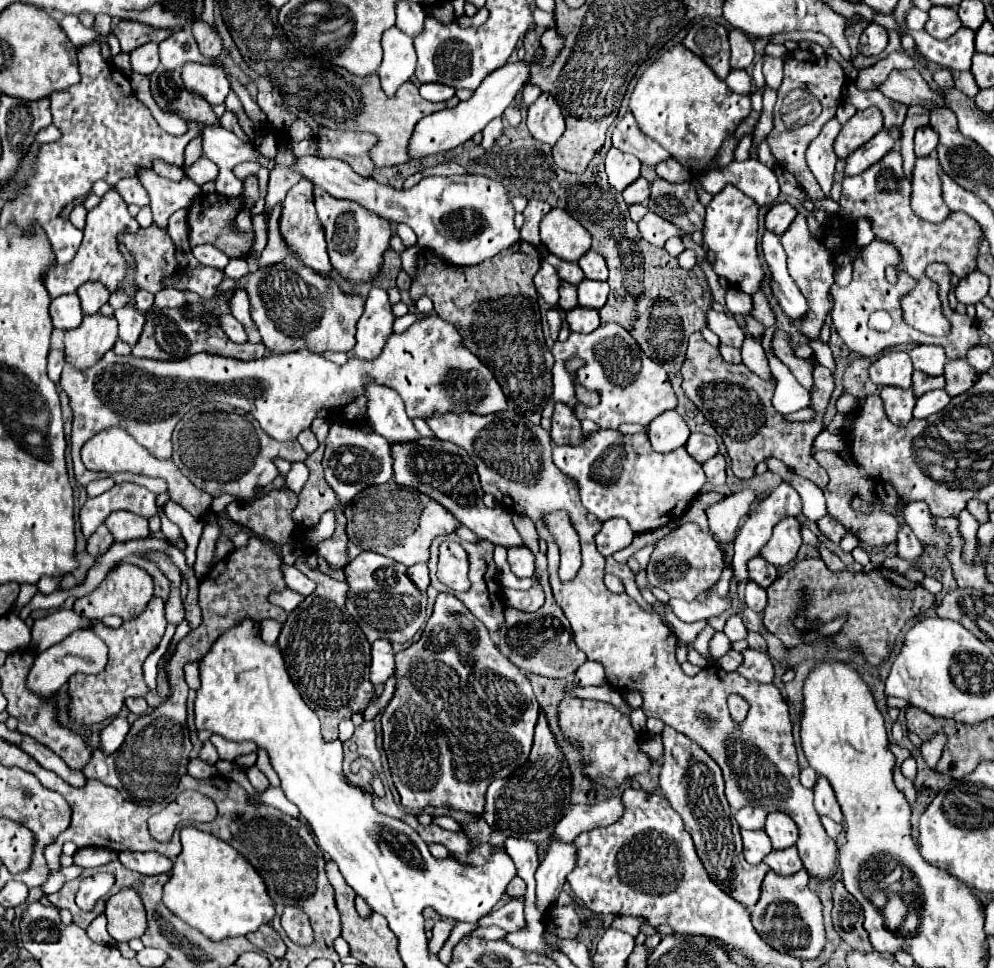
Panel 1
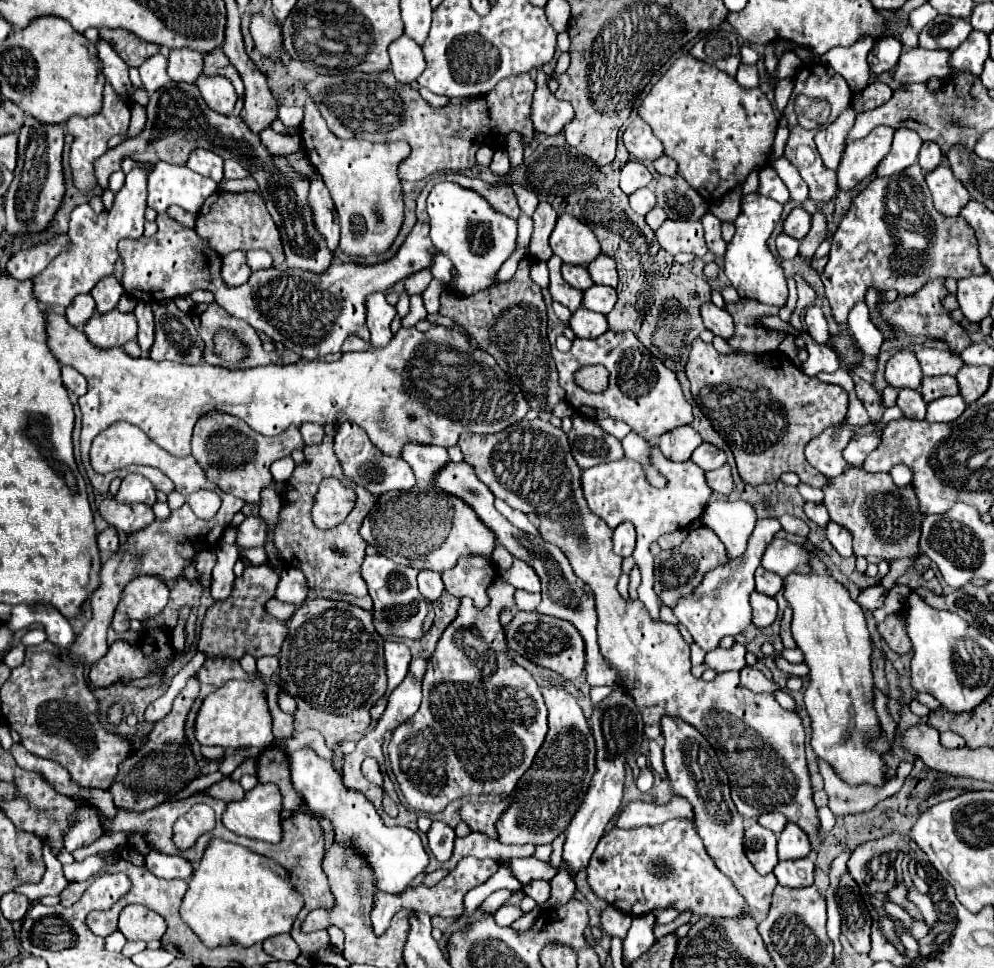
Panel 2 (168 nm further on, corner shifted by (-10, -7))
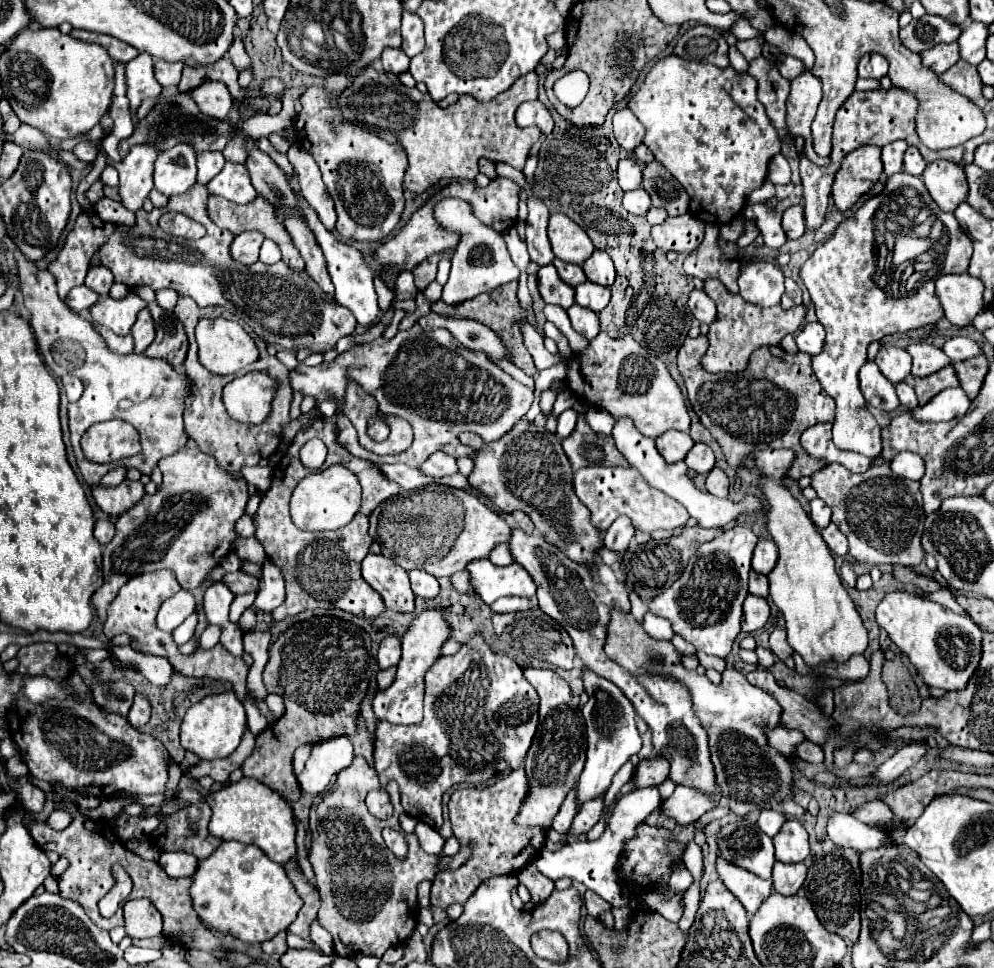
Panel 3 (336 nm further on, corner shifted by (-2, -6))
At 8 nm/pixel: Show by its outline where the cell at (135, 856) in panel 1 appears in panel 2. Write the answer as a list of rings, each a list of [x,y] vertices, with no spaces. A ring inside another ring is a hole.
[[[152,850],[150,854],[144,856],[144,866],[158,878],[172,880],[172,878],[182,878],[188,880],[192,874],[192,864],[180,856],[168,856],[162,852]]]

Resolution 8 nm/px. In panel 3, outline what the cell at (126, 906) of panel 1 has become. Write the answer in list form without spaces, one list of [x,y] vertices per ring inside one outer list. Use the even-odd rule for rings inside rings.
[[[134,899],[124,903],[126,933],[130,937],[156,937],[162,933],[162,915],[146,899]]]

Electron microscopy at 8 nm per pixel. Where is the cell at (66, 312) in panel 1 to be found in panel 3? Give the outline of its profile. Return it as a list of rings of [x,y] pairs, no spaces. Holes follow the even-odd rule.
[[[80,285],[80,287],[74,287],[74,289],[68,293],[66,305],[68,305],[72,311],[80,313],[80,311],[84,311],[84,309],[90,309],[98,299],[100,299],[100,295],[98,295],[96,291],[88,289],[86,285]]]

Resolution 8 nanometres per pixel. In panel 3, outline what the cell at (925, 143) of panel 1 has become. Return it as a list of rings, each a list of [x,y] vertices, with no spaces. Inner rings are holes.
[[[908,147],[906,153],[904,153],[904,171],[920,177],[924,173],[924,169],[926,169],[926,161],[922,159],[920,151],[914,149],[914,147]]]

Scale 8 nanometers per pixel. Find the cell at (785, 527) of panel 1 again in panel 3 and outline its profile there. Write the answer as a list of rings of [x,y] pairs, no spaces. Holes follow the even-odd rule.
[[[760,539],[756,549],[754,549],[754,557],[752,557],[752,569],[758,571],[758,573],[764,573],[768,575],[774,565],[776,565],[776,559],[778,559],[778,547],[774,545],[774,541],[766,541],[766,539]]]

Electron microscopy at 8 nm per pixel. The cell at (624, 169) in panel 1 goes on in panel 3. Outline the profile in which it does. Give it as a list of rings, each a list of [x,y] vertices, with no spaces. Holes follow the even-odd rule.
[[[632,157],[622,159],[618,163],[618,181],[624,191],[638,189],[642,183],[642,167]]]

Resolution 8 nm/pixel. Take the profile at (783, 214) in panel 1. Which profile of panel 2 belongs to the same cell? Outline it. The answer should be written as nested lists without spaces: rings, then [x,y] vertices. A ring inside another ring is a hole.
[[[794,208],[784,220],[784,232],[796,240],[802,240],[810,230],[810,214],[804,208]]]

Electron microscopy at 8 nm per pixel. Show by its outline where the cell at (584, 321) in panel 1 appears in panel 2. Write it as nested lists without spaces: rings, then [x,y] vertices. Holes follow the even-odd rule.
[[[582,306],[582,308],[578,308],[578,312],[572,314],[570,328],[574,330],[574,334],[578,338],[598,338],[600,334],[604,334],[608,330],[608,324],[606,324],[606,316],[604,314],[586,310]]]

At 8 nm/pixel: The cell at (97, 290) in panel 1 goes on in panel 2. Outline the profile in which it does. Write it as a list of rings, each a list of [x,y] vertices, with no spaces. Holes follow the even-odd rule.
[[[114,276],[104,278],[102,282],[98,282],[94,286],[94,290],[90,292],[90,296],[96,302],[96,312],[98,314],[106,314],[106,312],[114,310],[118,300],[122,298],[122,294],[126,294],[126,290],[124,290],[124,286]]]

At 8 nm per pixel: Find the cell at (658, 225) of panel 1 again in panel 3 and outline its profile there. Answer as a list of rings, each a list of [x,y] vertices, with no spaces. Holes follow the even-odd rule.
[[[690,213],[680,217],[668,217],[664,223],[652,227],[654,243],[664,251],[692,253],[704,237],[704,223]]]

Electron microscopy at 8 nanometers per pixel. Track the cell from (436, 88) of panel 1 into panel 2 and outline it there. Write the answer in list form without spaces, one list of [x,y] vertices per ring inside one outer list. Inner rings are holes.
[[[420,88],[420,94],[422,94],[422,98],[424,98],[426,102],[430,102],[430,106],[434,106],[434,108],[442,108],[442,106],[446,106],[446,104],[450,102],[450,98],[446,98],[446,96],[438,96],[438,94],[432,94],[432,92],[426,90],[426,88]]]

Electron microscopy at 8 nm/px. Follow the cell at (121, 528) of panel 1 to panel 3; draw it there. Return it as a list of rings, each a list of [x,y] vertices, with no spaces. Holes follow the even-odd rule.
[[[124,479],[116,487],[106,487],[100,483],[92,487],[92,497],[104,513],[118,517],[144,497],[144,485],[142,481],[130,481],[130,479]]]

